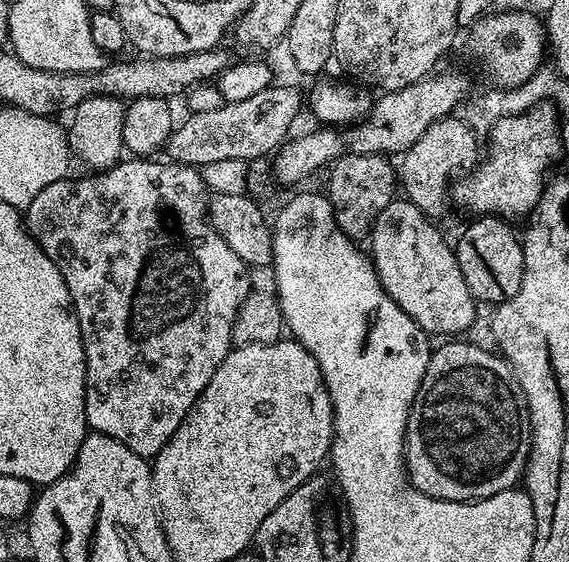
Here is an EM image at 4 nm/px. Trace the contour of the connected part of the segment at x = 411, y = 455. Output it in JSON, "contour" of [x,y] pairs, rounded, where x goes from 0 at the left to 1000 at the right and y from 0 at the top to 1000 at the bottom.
{"contour":[[[786,605],[780,616],[766,614],[757,626],[754,655],[747,655],[747,669],[740,676],[740,690],[726,712],[726,726],[719,733],[715,749],[715,790],[712,795],[712,820],[715,843],[722,859],[747,883],[770,886],[775,893],[838,893],[845,886],[865,886],[873,875],[888,875],[914,863],[926,833],[926,815],[933,810],[933,742],[923,730],[923,710],[912,699],[912,687],[905,681],[905,665],[898,649],[870,623],[838,619],[819,605]]]}

